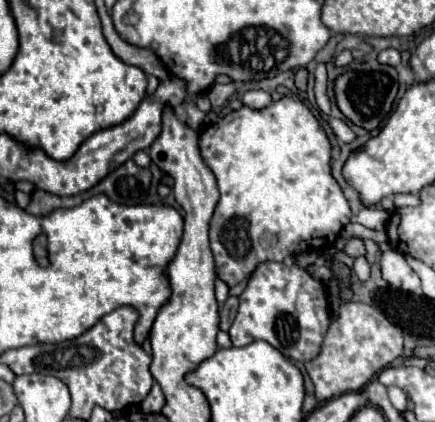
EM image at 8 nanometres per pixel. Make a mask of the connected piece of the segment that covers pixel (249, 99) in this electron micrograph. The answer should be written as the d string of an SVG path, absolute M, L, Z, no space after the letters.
M246 91L242 101L244 101L244 105L248 105L252 109L262 109L272 101L272 97L266 91Z

